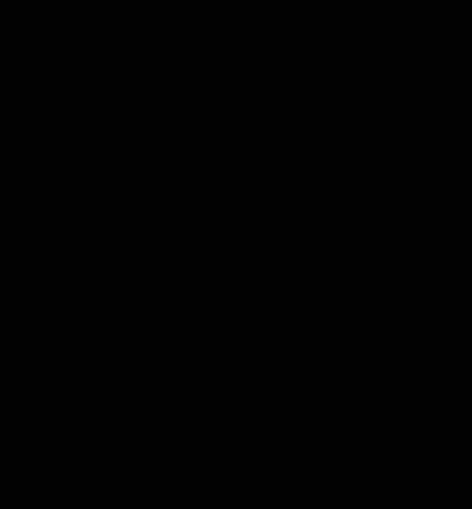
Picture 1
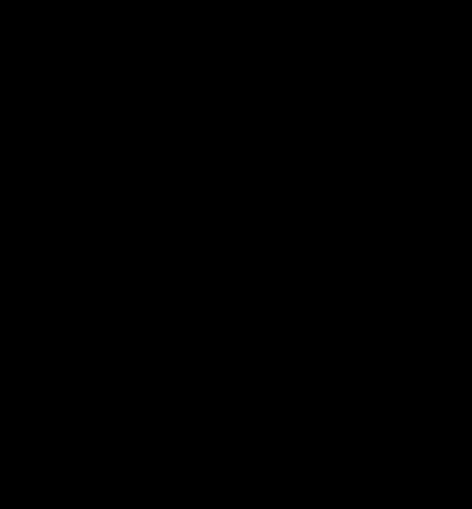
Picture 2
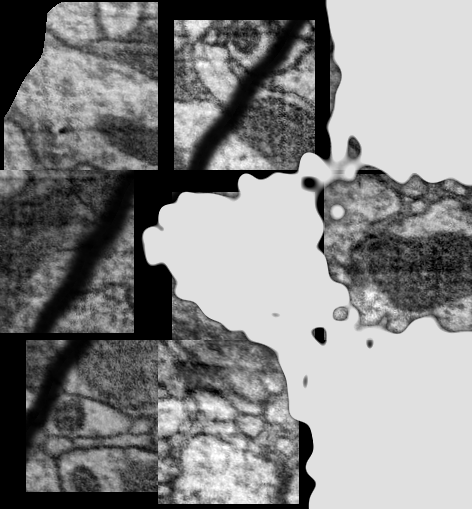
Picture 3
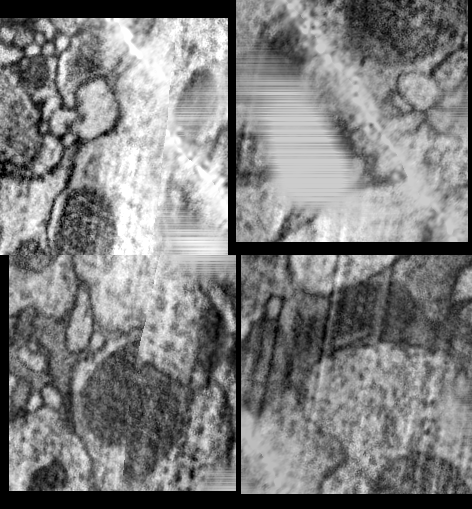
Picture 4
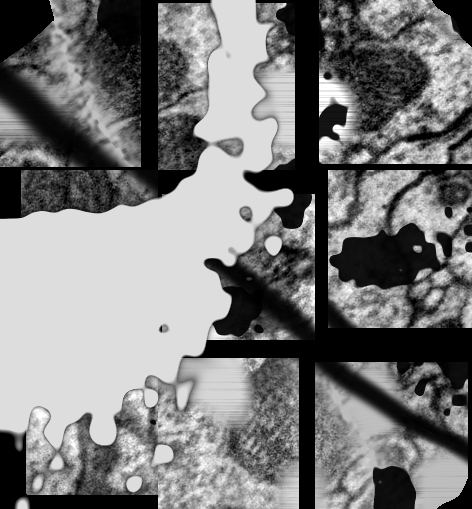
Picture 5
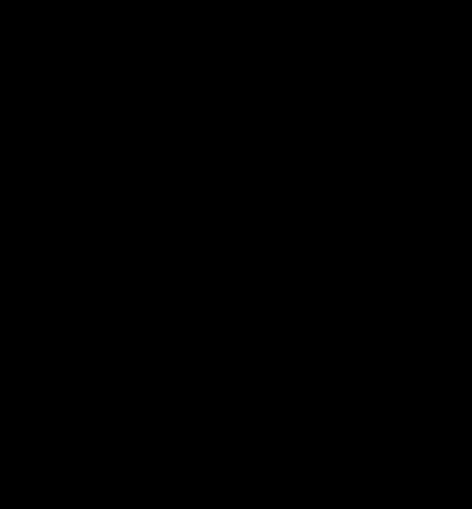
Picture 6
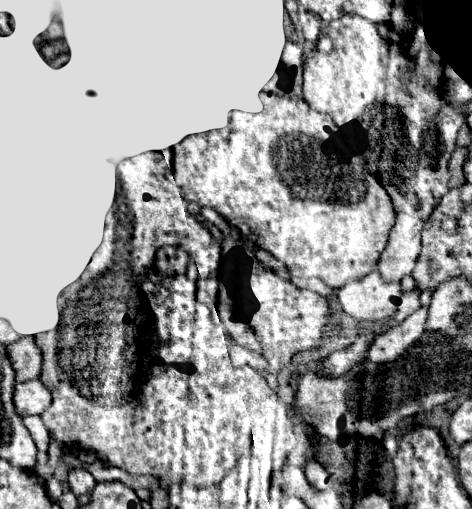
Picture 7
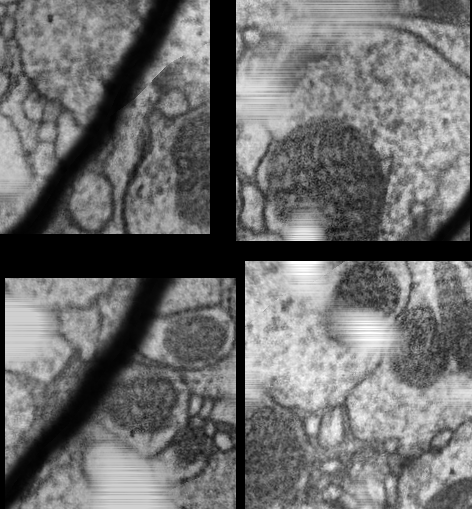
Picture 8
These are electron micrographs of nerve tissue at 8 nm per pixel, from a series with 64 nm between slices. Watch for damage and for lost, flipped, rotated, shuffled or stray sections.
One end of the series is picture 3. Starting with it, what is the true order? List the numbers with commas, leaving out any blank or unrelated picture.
3, 4, 8, 5, 7

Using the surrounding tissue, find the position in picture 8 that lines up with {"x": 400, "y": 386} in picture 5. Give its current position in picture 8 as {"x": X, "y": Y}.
{"x": 5, "y": 66}

